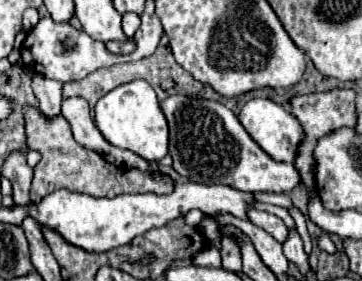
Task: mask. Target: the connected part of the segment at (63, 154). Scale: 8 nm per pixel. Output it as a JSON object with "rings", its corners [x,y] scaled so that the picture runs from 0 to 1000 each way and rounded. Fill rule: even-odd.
{"rings":[[[72,370],[66,377],[66,427],[72,427],[72,505],[77,534],[110,541],[110,577],[94,598],[94,641],[83,705],[88,719],[110,719],[110,705],[133,698],[144,676],[188,669],[199,683],[249,690],[249,698],[320,698],[343,683],[425,683],[425,690],[470,690],[481,669],[481,648],[470,633],[420,633],[409,619],[392,619],[387,605],[348,605],[304,584],[287,555],[276,555],[260,534],[227,527],[204,491],[193,441],[171,406],[133,420],[122,413],[99,377]]]}

